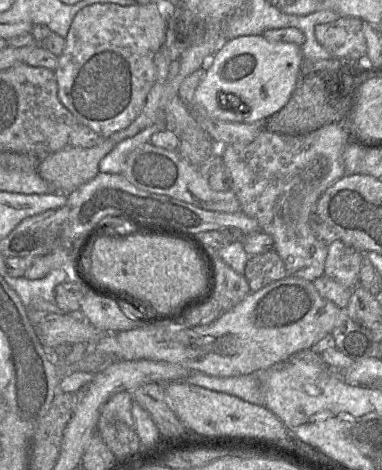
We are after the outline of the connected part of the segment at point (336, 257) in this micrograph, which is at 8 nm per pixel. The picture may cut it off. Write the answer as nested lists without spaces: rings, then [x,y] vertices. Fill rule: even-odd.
[[[340,240],[330,243],[328,245],[323,276],[354,289],[359,285],[363,254]]]

